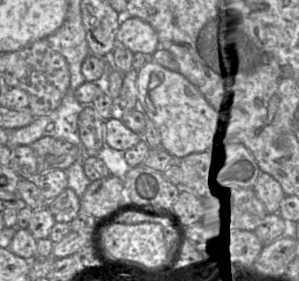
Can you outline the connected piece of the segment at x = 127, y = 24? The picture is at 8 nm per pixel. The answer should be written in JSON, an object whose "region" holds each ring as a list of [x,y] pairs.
{"region":[[[122,17],[116,32],[117,44],[122,44],[134,54],[152,55],[159,48],[154,29],[137,17]]]}

